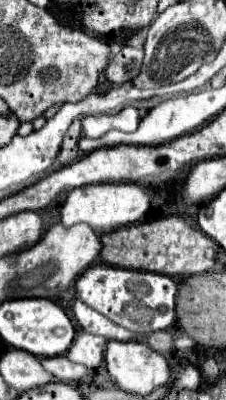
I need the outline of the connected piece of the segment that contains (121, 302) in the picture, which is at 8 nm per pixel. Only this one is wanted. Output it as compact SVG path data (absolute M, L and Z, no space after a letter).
M92 265L76 281L78 299L132 333L154 333L172 327L178 285L172 277L148 271L128 271L110 265Z

